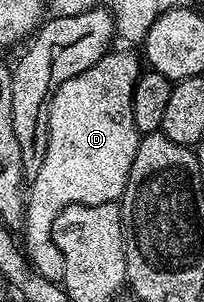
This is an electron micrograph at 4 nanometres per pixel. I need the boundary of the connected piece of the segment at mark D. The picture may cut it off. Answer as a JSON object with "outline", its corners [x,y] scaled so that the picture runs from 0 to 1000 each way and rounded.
{"outline":[[[534,166],[525,182],[441,215],[441,228],[382,242],[382,255],[343,255],[343,268],[324,268],[260,308],[235,344],[235,490],[186,573],[152,583],[147,616],[127,632],[108,755],[108,825],[137,868],[211,924],[294,930],[314,921],[324,877],[304,864],[304,825],[284,825],[284,811],[265,811],[255,795],[255,748],[284,705],[368,672],[500,679],[574,669],[618,626],[637,546],[657,546],[657,507],[696,450],[657,414],[647,311],[696,209],[637,172],[569,166]]]}

